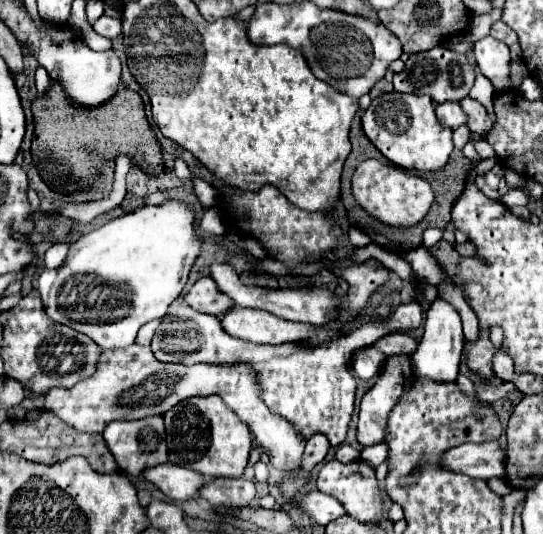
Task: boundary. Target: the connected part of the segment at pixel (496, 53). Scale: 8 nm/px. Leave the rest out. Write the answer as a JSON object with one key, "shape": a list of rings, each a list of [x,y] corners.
{"shape":[[[484,36],[484,38],[476,40],[474,56],[476,56],[480,72],[494,84],[494,90],[504,92],[508,88],[508,74],[510,74],[508,46],[492,36]]]}

